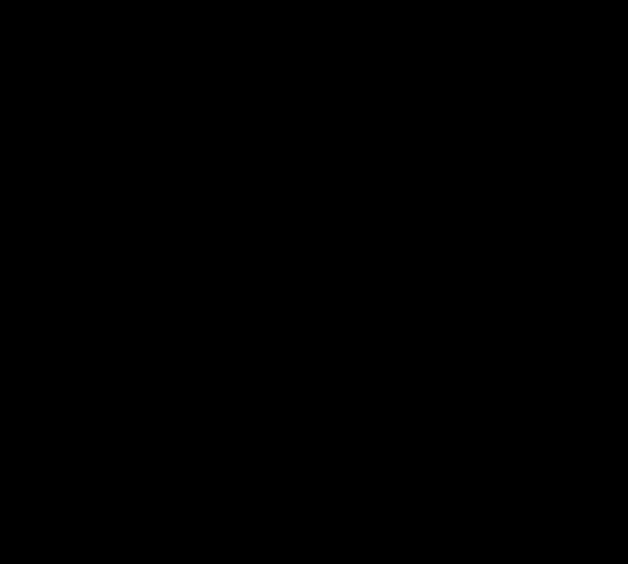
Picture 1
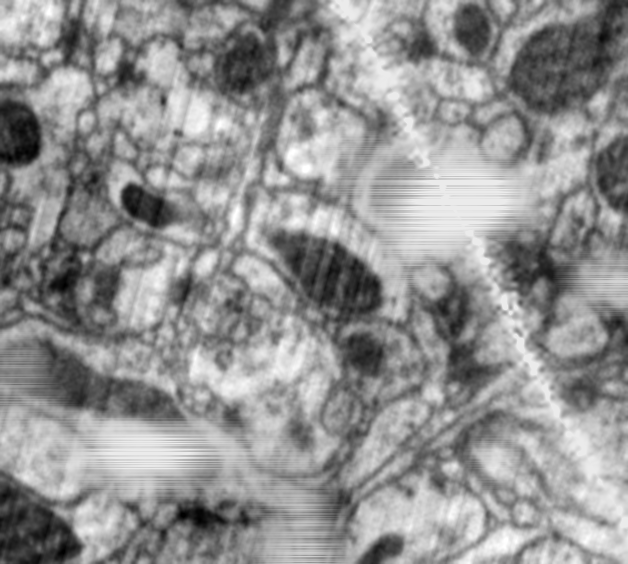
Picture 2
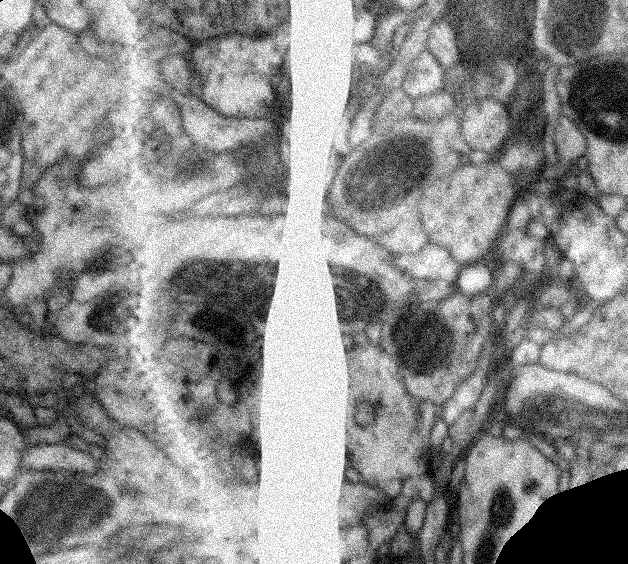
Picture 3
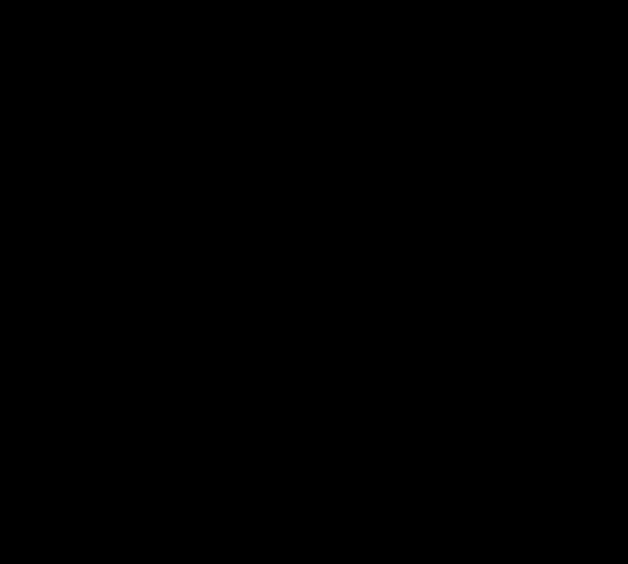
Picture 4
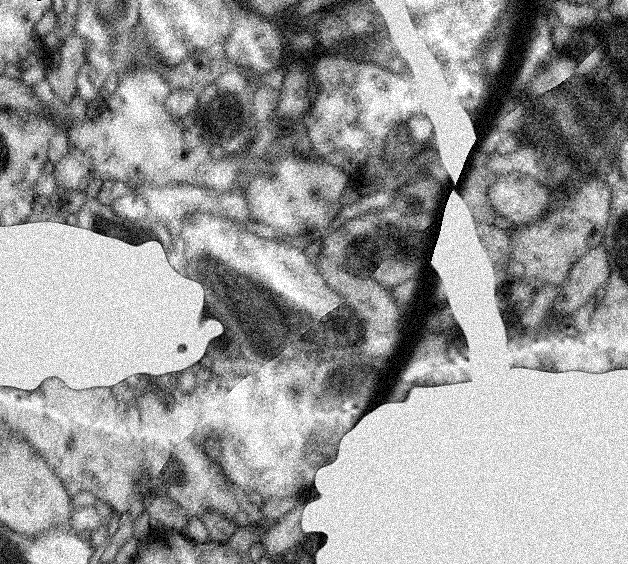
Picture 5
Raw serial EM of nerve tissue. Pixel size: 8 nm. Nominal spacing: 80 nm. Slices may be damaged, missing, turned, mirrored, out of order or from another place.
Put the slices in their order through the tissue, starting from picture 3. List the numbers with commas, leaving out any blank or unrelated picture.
3, 5, 2

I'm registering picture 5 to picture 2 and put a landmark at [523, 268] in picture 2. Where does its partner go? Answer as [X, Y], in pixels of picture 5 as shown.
[522, 327]

